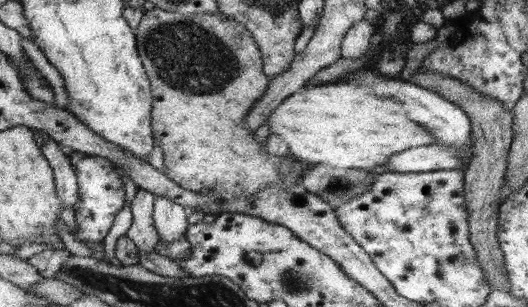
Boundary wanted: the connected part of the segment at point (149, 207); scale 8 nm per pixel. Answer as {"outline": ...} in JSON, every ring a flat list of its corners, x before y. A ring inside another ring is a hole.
{"outline":[[139,188,130,206,133,222,126,235,144,252,155,250,160,243,152,218,155,198,156,195,151,191]]}

